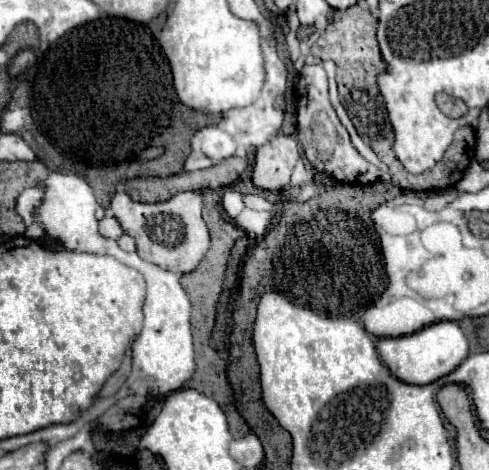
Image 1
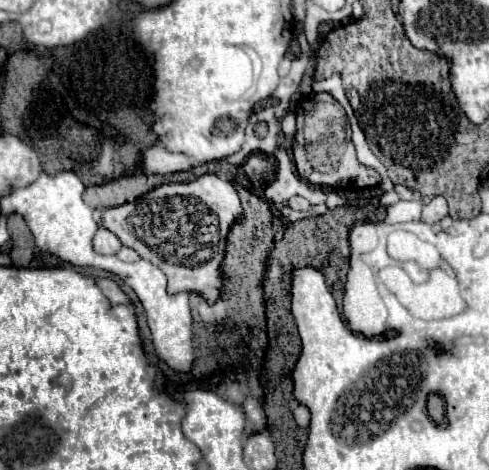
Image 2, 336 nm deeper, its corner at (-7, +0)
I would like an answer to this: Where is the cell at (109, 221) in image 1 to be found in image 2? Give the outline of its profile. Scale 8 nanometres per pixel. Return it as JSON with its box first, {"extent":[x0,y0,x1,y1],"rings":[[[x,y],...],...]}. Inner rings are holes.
{"extent":[93,229,121,255],"rings":[[[97,229],[93,239],[93,249],[101,255],[115,255],[121,249],[121,241],[107,229]]]}

